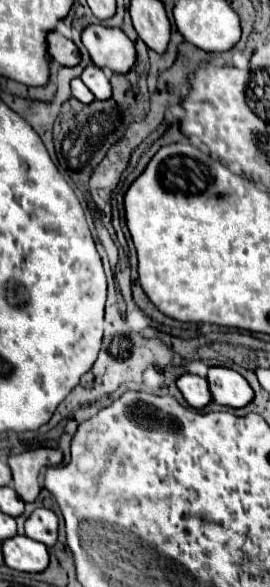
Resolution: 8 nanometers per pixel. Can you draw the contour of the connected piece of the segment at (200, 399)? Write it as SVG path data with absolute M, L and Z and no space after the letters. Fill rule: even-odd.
M185 373L177 379L177 387L183 393L183 397L187 399L187 403L195 409L201 409L211 401L211 393L209 393L209 385L207 385L205 377Z

